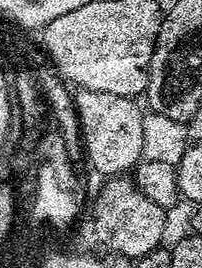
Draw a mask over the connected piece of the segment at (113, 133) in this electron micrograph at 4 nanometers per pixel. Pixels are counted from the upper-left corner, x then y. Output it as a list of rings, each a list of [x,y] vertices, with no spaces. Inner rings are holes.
[[[79,88],[74,93],[76,114],[79,116],[79,130],[82,136],[81,148],[87,151],[87,160],[99,172],[107,174],[127,174],[144,159],[142,122],[145,115],[144,109],[139,109],[134,99],[121,94],[105,94],[97,90]]]

